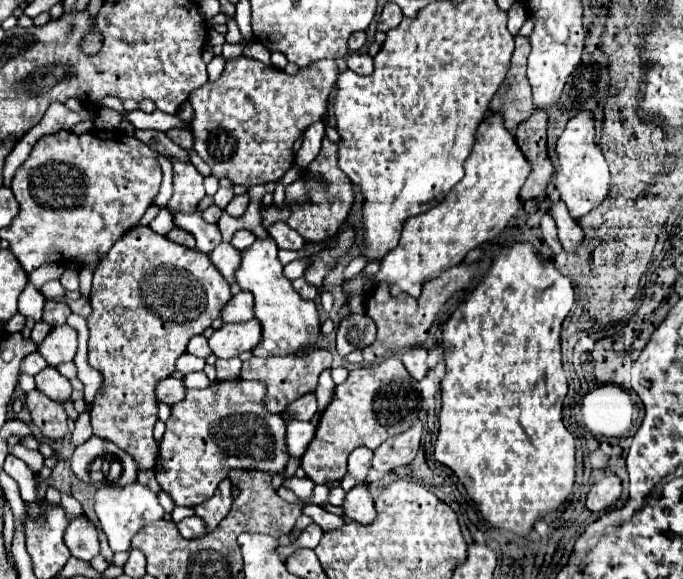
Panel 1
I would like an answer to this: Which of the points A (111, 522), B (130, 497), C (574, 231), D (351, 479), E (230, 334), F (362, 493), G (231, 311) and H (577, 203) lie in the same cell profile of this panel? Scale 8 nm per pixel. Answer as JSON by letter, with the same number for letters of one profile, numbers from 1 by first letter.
{"A":1,"B":1,"C":2,"D":3,"E":4,"F":5,"G":6,"H":7}

